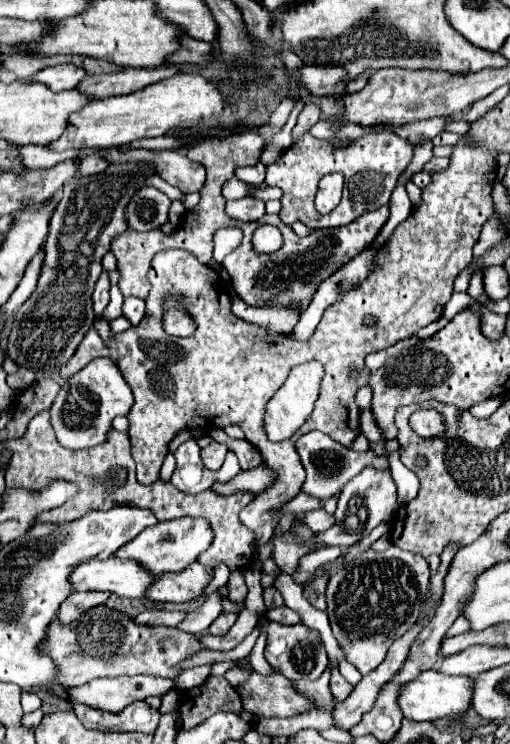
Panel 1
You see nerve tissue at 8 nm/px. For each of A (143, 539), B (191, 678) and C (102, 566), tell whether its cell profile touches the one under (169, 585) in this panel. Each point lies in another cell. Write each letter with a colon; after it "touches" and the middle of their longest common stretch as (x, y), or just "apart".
A: touches (177, 571)
B: apart
C: touches (149, 586)

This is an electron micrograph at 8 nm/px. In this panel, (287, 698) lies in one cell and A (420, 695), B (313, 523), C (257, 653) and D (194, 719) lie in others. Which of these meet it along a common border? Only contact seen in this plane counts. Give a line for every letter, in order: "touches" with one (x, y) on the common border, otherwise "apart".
A: apart
B: apart
C: touches (261, 673)
D: touches (239, 697)

